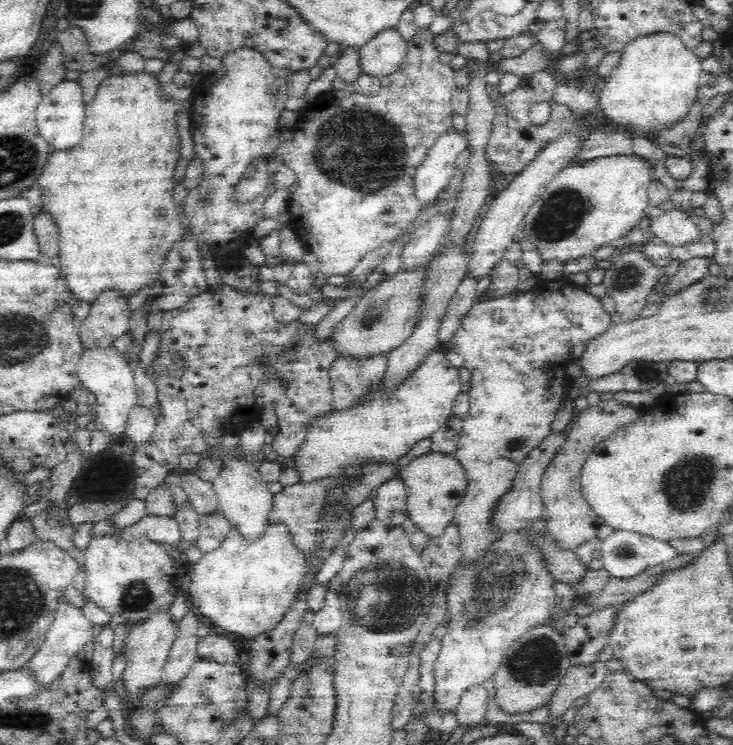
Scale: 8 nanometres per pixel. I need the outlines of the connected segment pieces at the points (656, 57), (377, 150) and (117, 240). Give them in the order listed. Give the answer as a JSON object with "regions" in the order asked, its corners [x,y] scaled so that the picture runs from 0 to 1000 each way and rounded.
{"regions":[[[[888,47],[861,58],[851,64],[846,86],[832,103],[821,107],[816,123],[812,125],[820,156],[832,166],[870,181],[898,181],[900,177],[917,174],[925,164],[930,164],[950,134],[954,106],[959,98],[956,83],[955,78],[933,64],[930,55],[922,48]]],[[[570,42],[565,54],[557,56],[555,72],[543,90],[543,95],[538,99],[527,102],[520,107],[520,125],[513,130],[491,128],[487,123],[469,132],[460,134],[450,125],[434,130],[430,136],[423,136],[420,141],[409,146],[405,164],[401,169],[404,180],[401,188],[396,192],[383,191],[378,208],[387,211],[389,219],[397,228],[402,231],[404,247],[397,254],[397,264],[394,268],[393,286],[396,287],[394,303],[405,314],[411,328],[420,334],[434,349],[434,365],[428,368],[426,379],[422,381],[424,387],[439,387],[450,379],[453,370],[476,369],[479,362],[488,354],[488,350],[510,332],[518,330],[521,326],[531,323],[539,318],[547,309],[559,301],[568,289],[574,283],[572,274],[566,271],[563,262],[563,236],[568,226],[577,217],[581,207],[591,199],[598,188],[603,185],[606,179],[619,173],[617,165],[617,128],[623,117],[619,106],[618,91],[614,87],[606,87],[599,82],[599,70],[591,59],[591,51],[577,42]]],[[[196,97],[192,99],[168,99],[161,103],[150,101],[145,103],[127,129],[127,133],[115,145],[112,191],[98,204],[71,205],[67,209],[65,223],[60,226],[60,231],[57,231],[50,242],[59,260],[59,275],[55,282],[71,291],[78,309],[79,338],[74,353],[85,362],[87,387],[101,395],[101,401],[106,407],[123,409],[141,395],[139,392],[154,392],[161,401],[172,405],[180,401],[184,396],[190,395],[188,392],[194,387],[203,385],[218,373],[221,357],[226,354],[226,344],[232,341],[235,330],[247,319],[240,271],[235,266],[237,263],[237,258],[235,258],[237,255],[237,226],[240,226],[240,217],[246,212],[243,181],[236,170],[239,138],[218,133],[216,122],[217,113],[214,113],[210,101]]]]}

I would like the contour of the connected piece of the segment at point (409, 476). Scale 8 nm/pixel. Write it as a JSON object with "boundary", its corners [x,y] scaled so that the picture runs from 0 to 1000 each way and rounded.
{"boundary":[[[588,607],[568,613],[548,630],[546,638],[548,651],[554,658],[554,694],[565,709],[581,717],[585,725],[598,725],[615,706],[625,677],[637,660],[637,644],[633,630],[617,612],[603,612]]]}

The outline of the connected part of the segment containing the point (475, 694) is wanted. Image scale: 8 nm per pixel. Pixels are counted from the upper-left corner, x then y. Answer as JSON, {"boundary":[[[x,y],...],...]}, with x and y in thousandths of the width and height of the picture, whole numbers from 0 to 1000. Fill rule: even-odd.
{"boundary":[[[649,919],[636,926],[622,953],[623,972],[655,973],[663,961],[664,940],[666,928],[659,919]]]}

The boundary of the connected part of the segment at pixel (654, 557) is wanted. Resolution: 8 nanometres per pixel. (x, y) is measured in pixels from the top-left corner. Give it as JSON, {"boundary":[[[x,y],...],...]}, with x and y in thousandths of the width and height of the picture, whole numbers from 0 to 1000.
{"boundary":[[[838,714],[816,728],[824,764],[834,773],[857,776],[868,773],[884,760],[917,752],[928,742],[914,728],[900,728],[862,714]]]}

